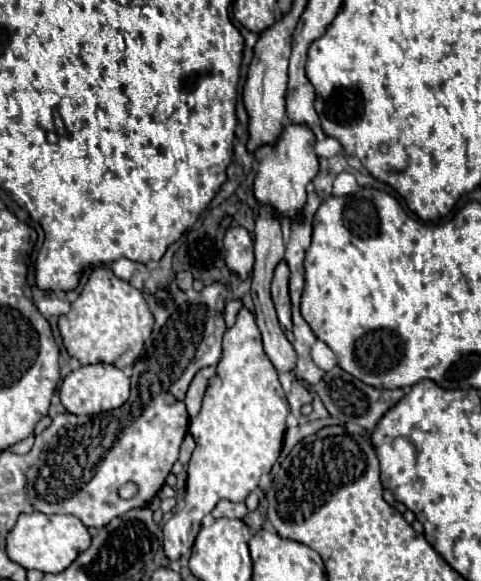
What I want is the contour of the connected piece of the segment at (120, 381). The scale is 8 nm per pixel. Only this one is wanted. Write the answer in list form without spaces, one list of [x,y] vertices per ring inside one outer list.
[[[91,364],[91,366],[81,366],[79,370],[67,374],[59,388],[59,396],[63,406],[71,414],[77,414],[77,416],[99,414],[99,412],[107,412],[123,406],[129,398],[129,386],[131,386],[131,380],[125,376],[123,370],[111,364]]]

